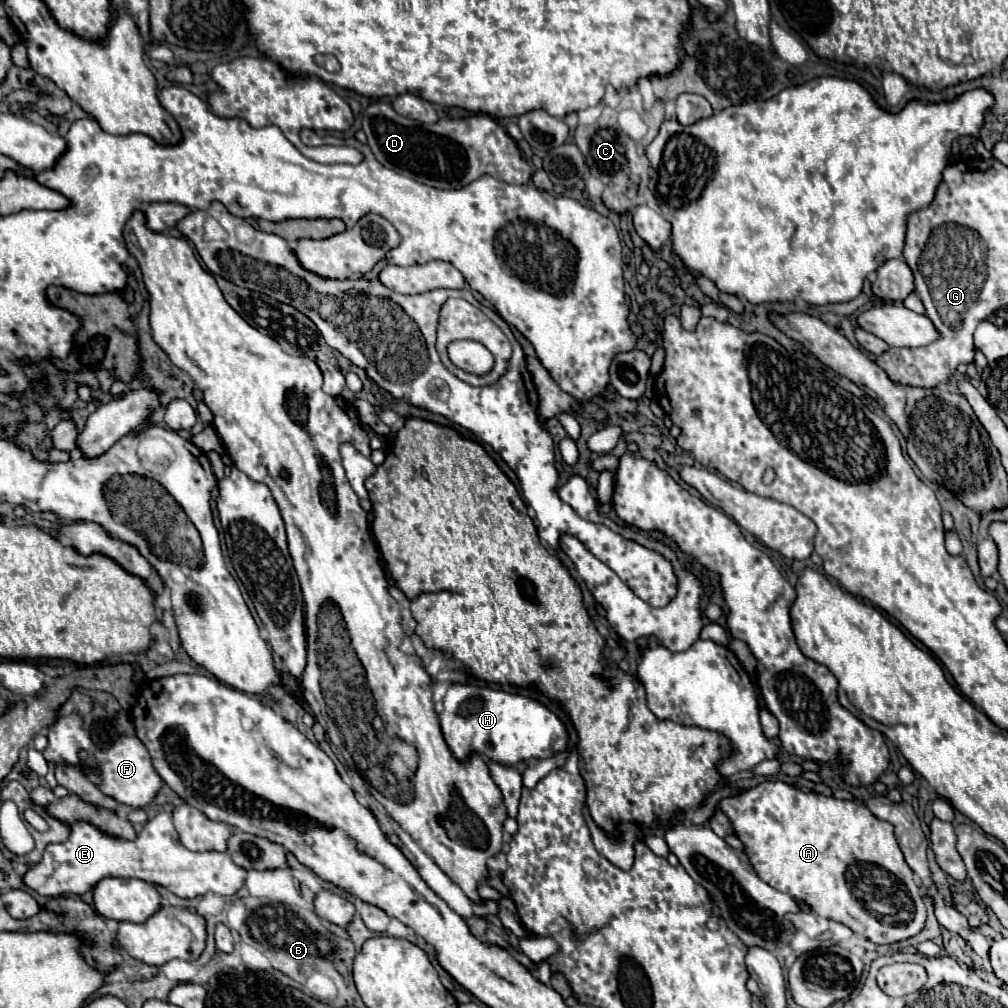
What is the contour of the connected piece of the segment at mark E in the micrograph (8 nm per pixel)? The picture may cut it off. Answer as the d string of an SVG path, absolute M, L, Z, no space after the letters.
M161 812L153 820L149 820L135 840L125 840L119 836L111 836L101 828L79 820L71 826L71 836L67 842L49 844L41 862L31 866L23 874L23 882L27 888L35 890L41 896L65 896L65 894L85 894L89 892L101 878L121 876L121 878L139 878L145 882L153 882L165 886L173 894L181 898L197 898L205 892L217 892L223 896L235 896L243 886L247 870L237 866L227 852L191 852L187 850L177 830L171 822L171 814Z

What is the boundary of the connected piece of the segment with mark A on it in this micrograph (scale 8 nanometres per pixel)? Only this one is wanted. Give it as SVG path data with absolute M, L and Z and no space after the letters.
M761 782L719 806L731 818L735 836L745 844L761 880L803 900L815 914L849 926L873 944L901 942L925 928L925 902L895 840L893 824L875 818L867 806L801 792L785 782Z

